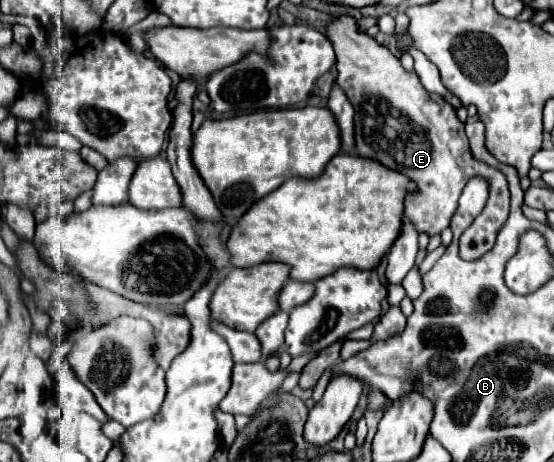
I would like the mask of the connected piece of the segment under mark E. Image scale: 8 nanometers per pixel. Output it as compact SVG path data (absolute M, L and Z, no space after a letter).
M352 17L334 19L334 23L328 25L326 31L328 31L330 43L334 45L336 59L338 59L338 63L336 63L336 69L338 69L336 83L346 93L346 97L352 103L354 113L356 113L354 115L356 151L358 151L360 157L374 159L374 161L378 161L380 165L384 165L384 167L388 167L392 171L400 171L402 175L406 175L416 185L416 191L406 195L404 209L406 209L406 215L418 227L418 231L424 231L430 237L436 235L436 233L442 233L450 225L450 219L452 219L452 215L454 215L454 211L458 207L458 197L460 197L462 189L466 187L466 183L472 177L482 177L486 181L492 181L490 195L488 195L488 201L484 205L484 211L474 219L459 241L459 255L462 259L475 260L481 257L492 249L499 229L504 225L504 221L508 219L510 193L508 193L506 177L498 169L488 167L488 165L478 163L478 161L472 159L470 145L468 145L468 139L464 135L464 123L458 121L456 109L450 103L446 103L440 95L426 93L426 89L422 87L418 75L414 71L406 71L400 65L400 61L386 47L376 43L366 33L360 33L358 27L356 27L356 21Z

